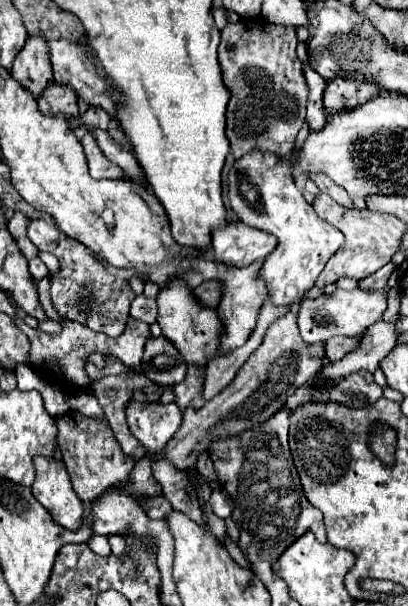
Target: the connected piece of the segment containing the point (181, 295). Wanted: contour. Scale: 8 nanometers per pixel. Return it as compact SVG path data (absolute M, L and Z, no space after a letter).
M171 280L169 288L163 288L157 296L159 316L157 322L163 330L163 336L179 350L185 364L207 364L215 356L219 356L223 350L219 348L219 332L223 332L223 324L219 324L219 316L211 308L199 306L199 302L193 298L191 290L183 280Z

